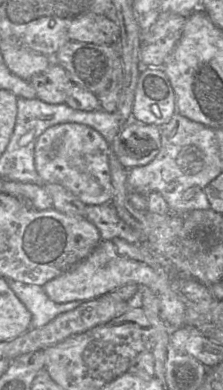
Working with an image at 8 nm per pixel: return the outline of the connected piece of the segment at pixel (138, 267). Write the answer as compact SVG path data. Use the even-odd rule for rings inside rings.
M102 240L93 252L78 263L76 266L48 281L42 286L48 297L56 303L67 303L71 301L87 301L102 295L105 295L119 287L129 285L131 283L138 286L148 286L155 291L155 283L159 280L159 274L149 265L138 262L118 254L113 241Z

